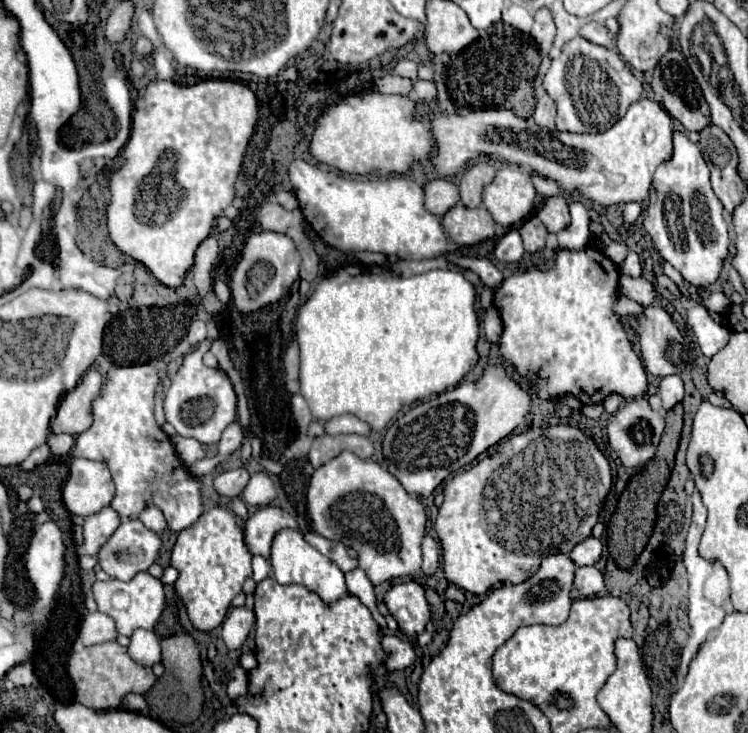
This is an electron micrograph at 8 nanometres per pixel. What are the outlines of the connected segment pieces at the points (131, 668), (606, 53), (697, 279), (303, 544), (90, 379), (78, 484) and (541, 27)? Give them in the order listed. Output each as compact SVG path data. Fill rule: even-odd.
M106 641L72 651L72 655L68 657L68 675L76 689L76 701L92 711L118 709L128 693L146 695L148 689L156 683L152 669L134 663L126 647L118 645L116 641Z
M574 37L564 45L562 55L552 59L552 65L544 77L544 91L556 101L558 131L602 133L626 115L628 107L640 99L642 81L630 71L616 51L600 47L584 37ZM584 75L590 77L590 81L580 87L580 79ZM582 91L586 91L586 97L582 97Z
M674 131L672 159L654 173L654 189L642 217L642 225L652 237L656 251L684 281L698 289L708 289L718 281L732 245L728 221L722 203L710 187L710 169L706 167L700 149L680 131Z
M280 529L274 537L271 546L270 563L272 565L272 575L278 583L282 585L304 585L310 591L318 593L324 603L338 601L342 595L348 593L346 583L344 583L344 573L340 567L330 561L326 555L322 555L318 549L314 549L306 539L304 533L298 529Z
M90 369L86 371L86 375L80 379L80 383L74 387L74 391L70 391L60 407L58 407L58 415L52 423L52 431L54 433L68 433L68 435L80 435L82 431L86 431L92 423L92 399L94 395L98 395L100 387L104 383L104 377L100 375L100 371Z
M72 459L70 477L62 489L62 499L72 515L88 517L110 505L114 483L108 467L98 461Z
M540 9L536 15L534 15L534 25L532 25L532 39L536 41L538 49L540 49L540 55L548 55L550 47L552 47L552 41L554 41L554 33L556 33L556 27L554 27L554 21L550 17L550 13L546 9Z

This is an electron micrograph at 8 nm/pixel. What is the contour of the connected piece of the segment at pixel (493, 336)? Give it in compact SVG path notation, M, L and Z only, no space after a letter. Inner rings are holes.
M486 309L484 313L484 333L486 333L486 339L490 343L496 343L500 333L502 333L502 321L500 321L500 315L496 309Z

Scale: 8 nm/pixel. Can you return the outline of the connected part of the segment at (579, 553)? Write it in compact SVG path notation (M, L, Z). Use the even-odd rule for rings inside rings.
M590 537L582 543L578 543L572 553L570 559L576 563L576 567L584 567L584 565L594 565L600 559L600 541L596 537Z

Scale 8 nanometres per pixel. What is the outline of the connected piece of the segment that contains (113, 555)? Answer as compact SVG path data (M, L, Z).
M122 519L118 529L108 537L108 541L98 551L98 565L110 577L120 579L120 581L130 581L136 573L146 571L156 561L160 545L162 545L160 537L156 533L148 531L138 519Z

